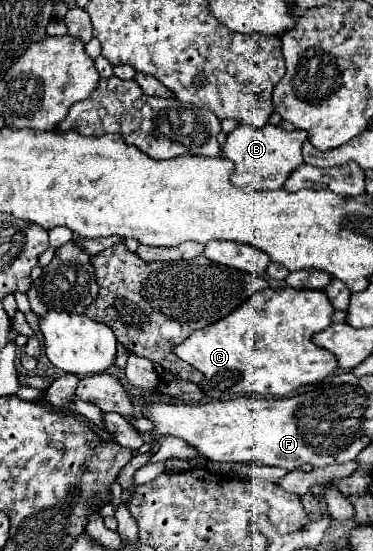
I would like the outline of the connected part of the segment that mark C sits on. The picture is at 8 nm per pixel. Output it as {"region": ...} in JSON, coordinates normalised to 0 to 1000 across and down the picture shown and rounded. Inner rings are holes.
{"region":[[[718,521],[681,532],[611,575],[520,601],[466,641],[547,677],[542,710],[563,724],[606,728],[633,717],[767,721],[799,702],[863,691],[906,670],[901,644],[836,619],[842,604],[890,590],[890,572],[895,557],[869,528]]]}

